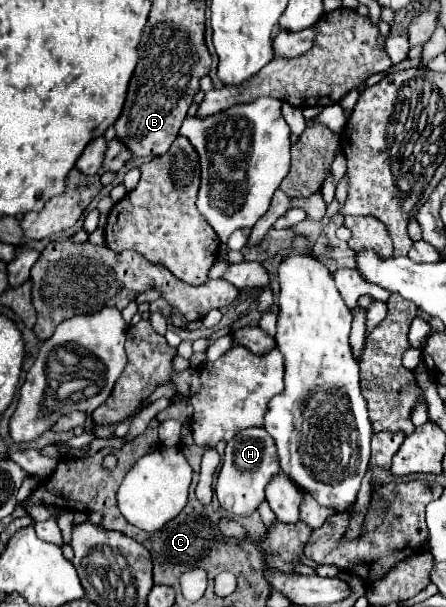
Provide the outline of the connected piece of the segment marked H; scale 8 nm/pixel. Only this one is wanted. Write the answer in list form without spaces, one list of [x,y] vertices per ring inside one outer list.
[[[250,427],[234,435],[224,453],[222,469],[216,479],[216,497],[222,505],[222,509],[234,513],[234,515],[250,515],[258,509],[258,505],[264,501],[264,489],[270,479],[280,473],[278,467],[278,455],[274,451],[274,441],[262,427]]]

